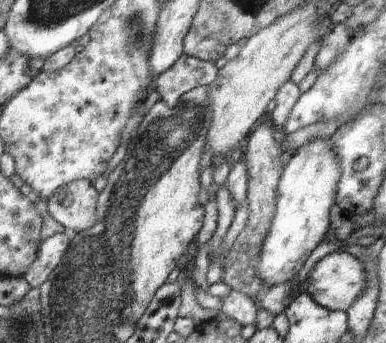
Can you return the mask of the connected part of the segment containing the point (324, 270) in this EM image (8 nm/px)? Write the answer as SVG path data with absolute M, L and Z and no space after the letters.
M340 249L329 253L314 265L303 289L324 308L346 313L366 287L367 276L364 265L356 257Z

